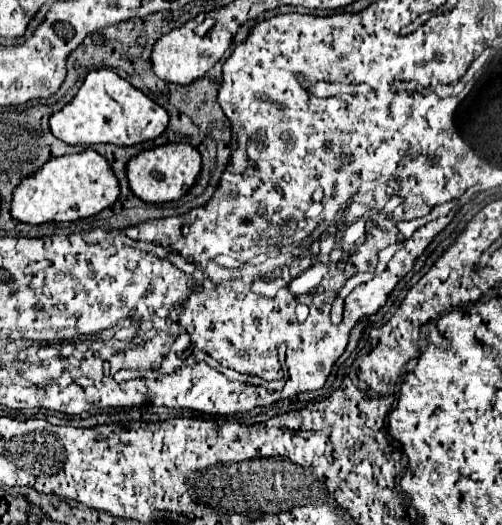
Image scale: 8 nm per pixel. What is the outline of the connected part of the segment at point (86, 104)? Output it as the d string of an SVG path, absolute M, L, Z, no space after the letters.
M92 70L84 78L78 94L62 110L50 116L52 134L66 144L118 144L132 146L156 138L168 126L168 112L144 96L130 82L112 70Z

